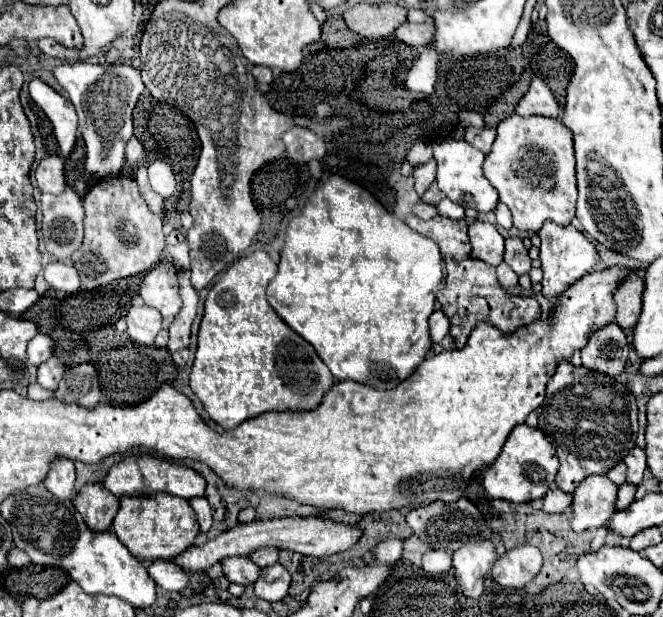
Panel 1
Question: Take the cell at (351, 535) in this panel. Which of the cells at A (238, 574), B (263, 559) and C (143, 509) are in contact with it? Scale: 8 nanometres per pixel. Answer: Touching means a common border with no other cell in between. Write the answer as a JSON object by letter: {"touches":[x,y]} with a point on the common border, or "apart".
{"A":{"touches":[235,556]},"B":{"touches":[265,547]},"C":{"touches":[181,553]}}

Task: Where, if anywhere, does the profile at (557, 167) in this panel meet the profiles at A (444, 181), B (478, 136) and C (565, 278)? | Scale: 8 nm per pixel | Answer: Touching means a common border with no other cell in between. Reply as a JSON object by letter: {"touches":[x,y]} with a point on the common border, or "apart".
{"A":{"touches":[489,180]},"B":{"touches":[493,141]},"C":{"touches":[552,222]}}

